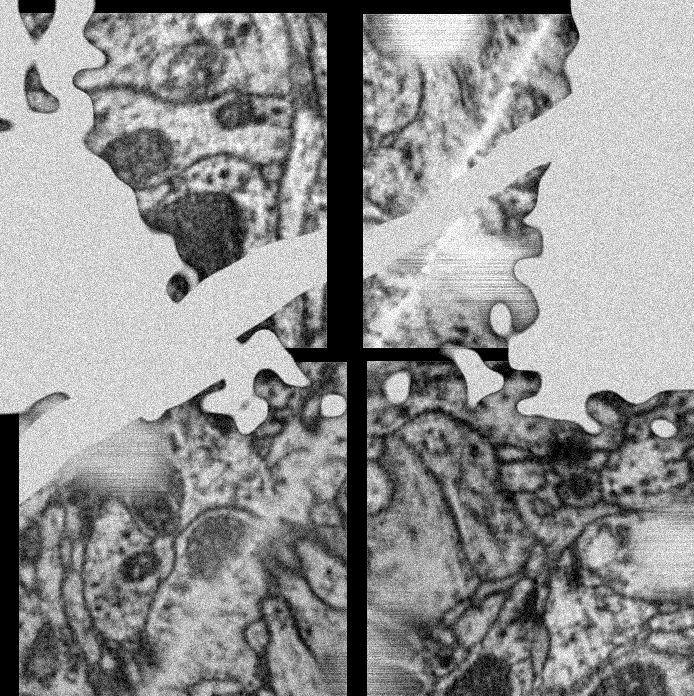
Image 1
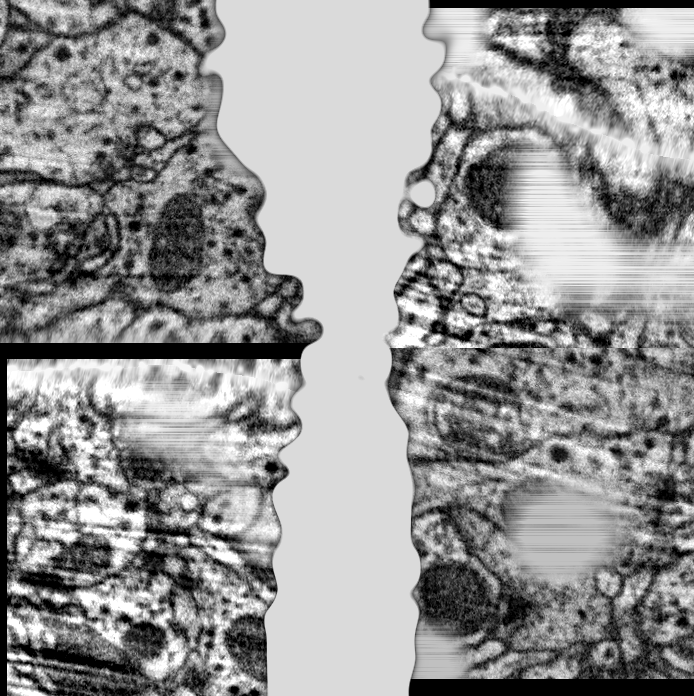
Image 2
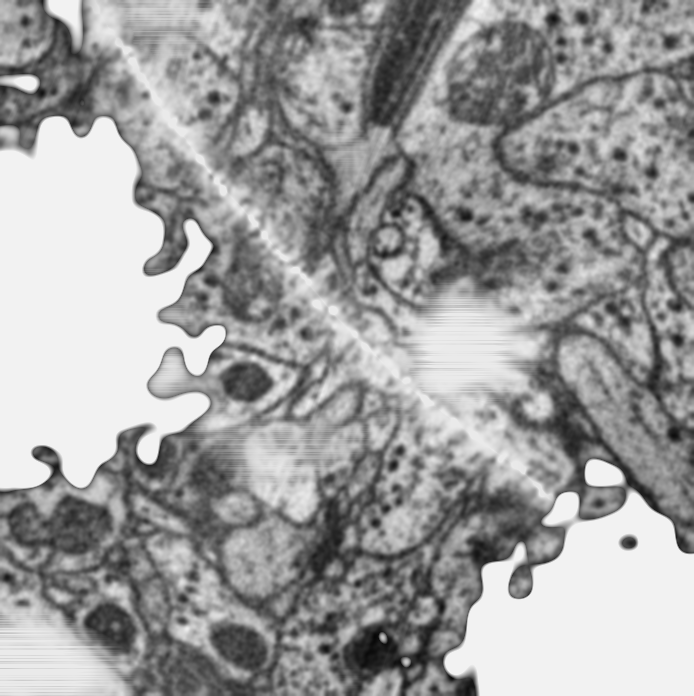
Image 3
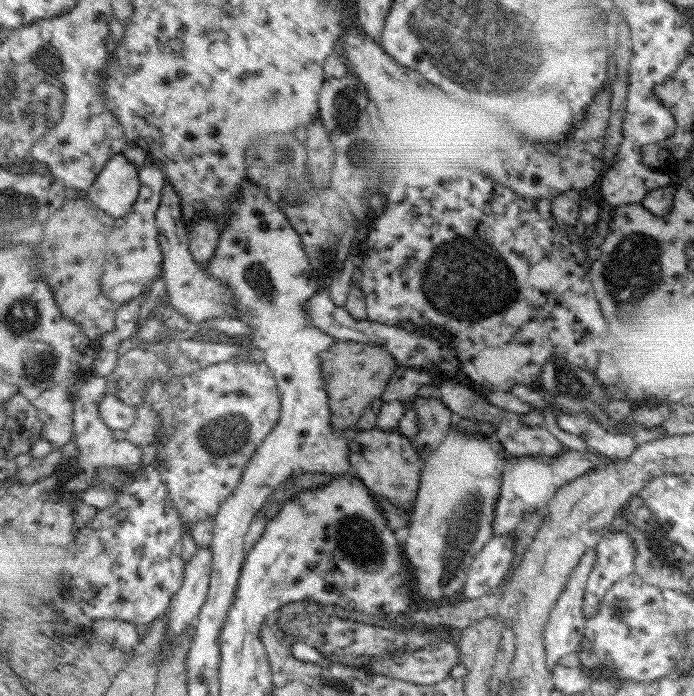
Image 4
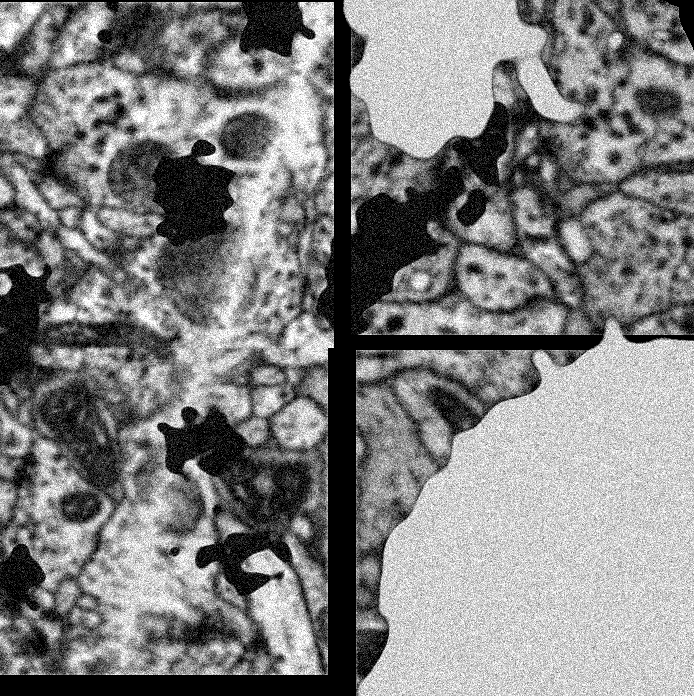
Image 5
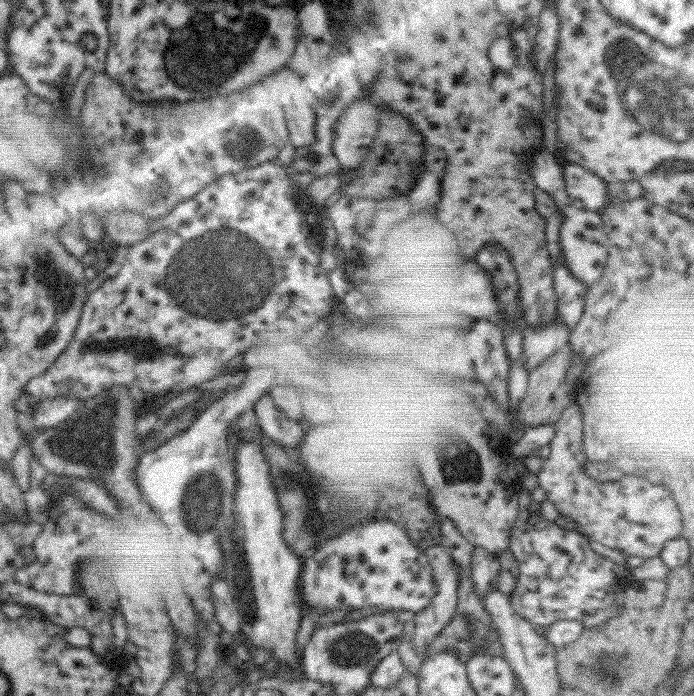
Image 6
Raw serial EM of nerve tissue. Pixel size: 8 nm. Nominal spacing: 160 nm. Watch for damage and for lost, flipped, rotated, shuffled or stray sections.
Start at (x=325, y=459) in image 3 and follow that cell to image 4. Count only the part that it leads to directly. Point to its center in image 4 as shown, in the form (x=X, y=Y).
(x=387, y=463)

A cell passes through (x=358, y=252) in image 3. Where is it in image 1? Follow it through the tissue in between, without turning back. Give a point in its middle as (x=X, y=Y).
(x=101, y=144)

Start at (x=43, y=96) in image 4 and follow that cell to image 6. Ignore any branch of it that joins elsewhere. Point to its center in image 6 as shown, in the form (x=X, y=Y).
(x=623, y=98)

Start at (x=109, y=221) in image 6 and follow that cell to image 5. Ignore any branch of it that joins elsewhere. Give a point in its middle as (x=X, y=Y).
(x=123, y=222)

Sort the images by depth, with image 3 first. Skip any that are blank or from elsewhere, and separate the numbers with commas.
3, 2, 1, 5, 6, 4

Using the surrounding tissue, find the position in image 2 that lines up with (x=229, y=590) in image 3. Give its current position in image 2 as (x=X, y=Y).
(x=247, y=591)

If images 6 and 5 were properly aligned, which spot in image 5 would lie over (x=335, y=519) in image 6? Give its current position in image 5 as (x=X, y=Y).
(x=304, y=491)

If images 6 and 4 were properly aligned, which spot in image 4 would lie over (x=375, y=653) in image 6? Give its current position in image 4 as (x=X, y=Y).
(x=313, y=639)

